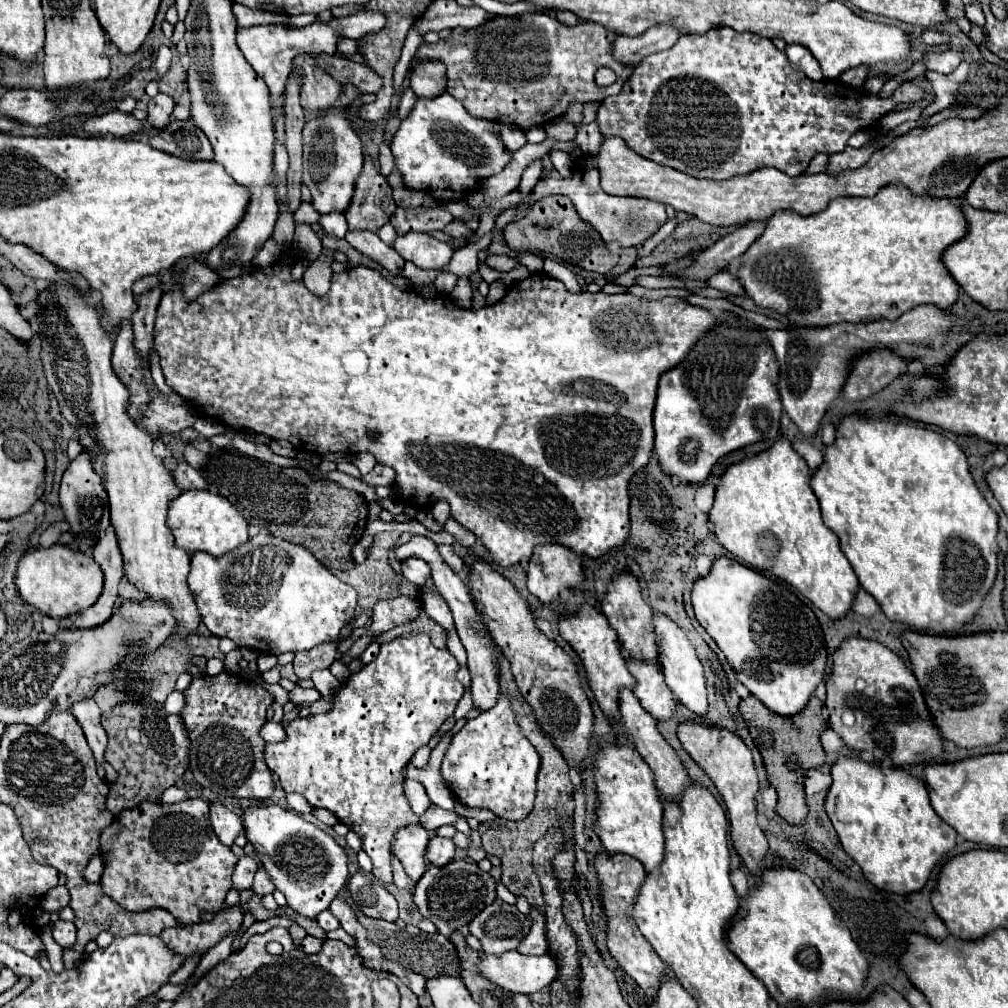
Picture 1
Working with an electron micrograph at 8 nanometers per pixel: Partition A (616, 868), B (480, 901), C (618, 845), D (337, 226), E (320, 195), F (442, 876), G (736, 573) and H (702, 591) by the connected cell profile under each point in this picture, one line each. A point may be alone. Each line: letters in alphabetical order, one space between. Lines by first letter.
A
B F
C
D
E
G H

